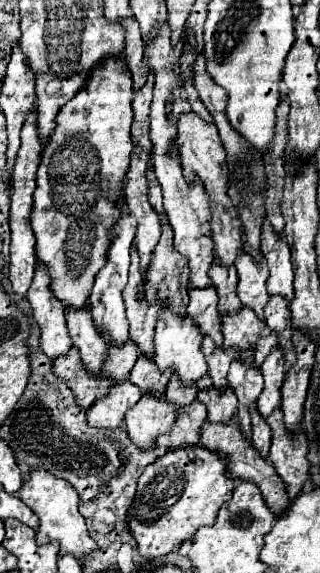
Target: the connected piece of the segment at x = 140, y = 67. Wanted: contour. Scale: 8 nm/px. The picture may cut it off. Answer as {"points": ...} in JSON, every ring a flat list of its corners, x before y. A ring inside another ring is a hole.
{"points":[[133,18,125,20,123,24,125,28,125,66,131,74,131,80,133,80,133,90,141,90,143,84,147,82,147,64,143,60,143,50,145,50,145,44,141,40,141,32,137,28,137,22]]}

